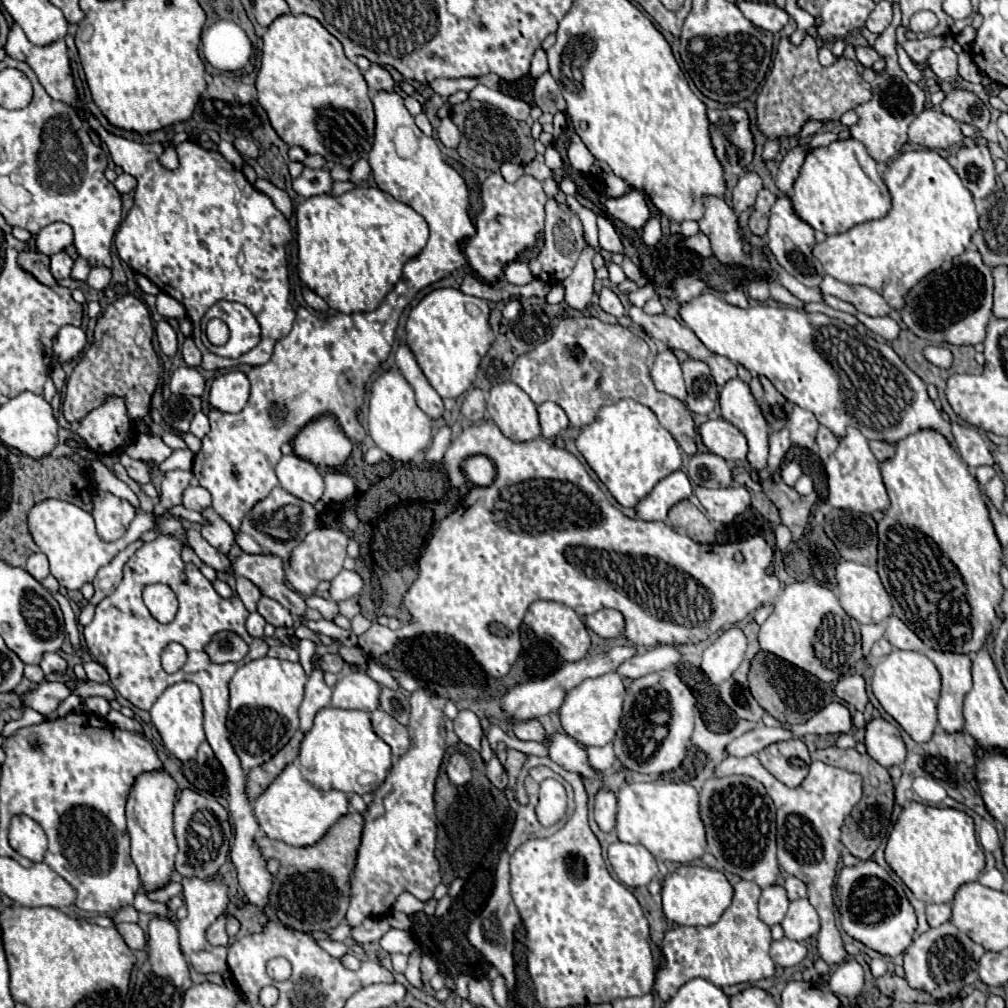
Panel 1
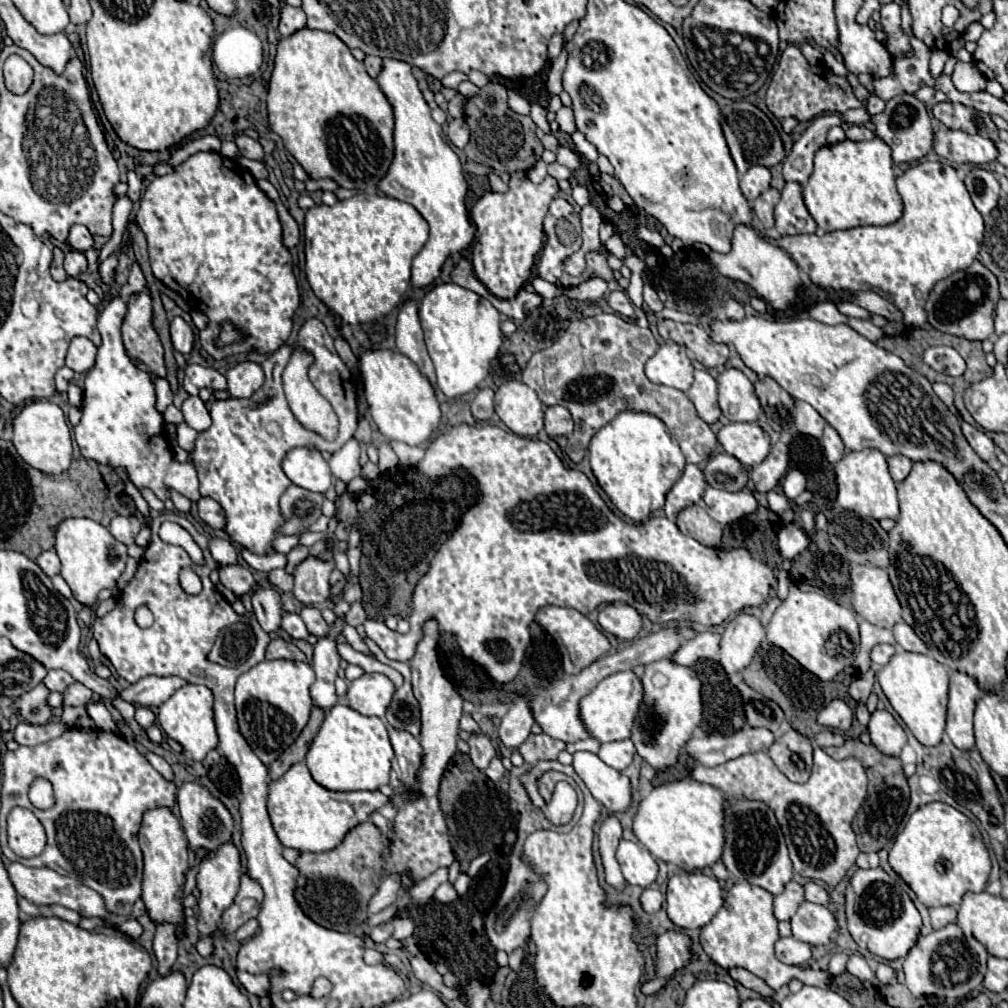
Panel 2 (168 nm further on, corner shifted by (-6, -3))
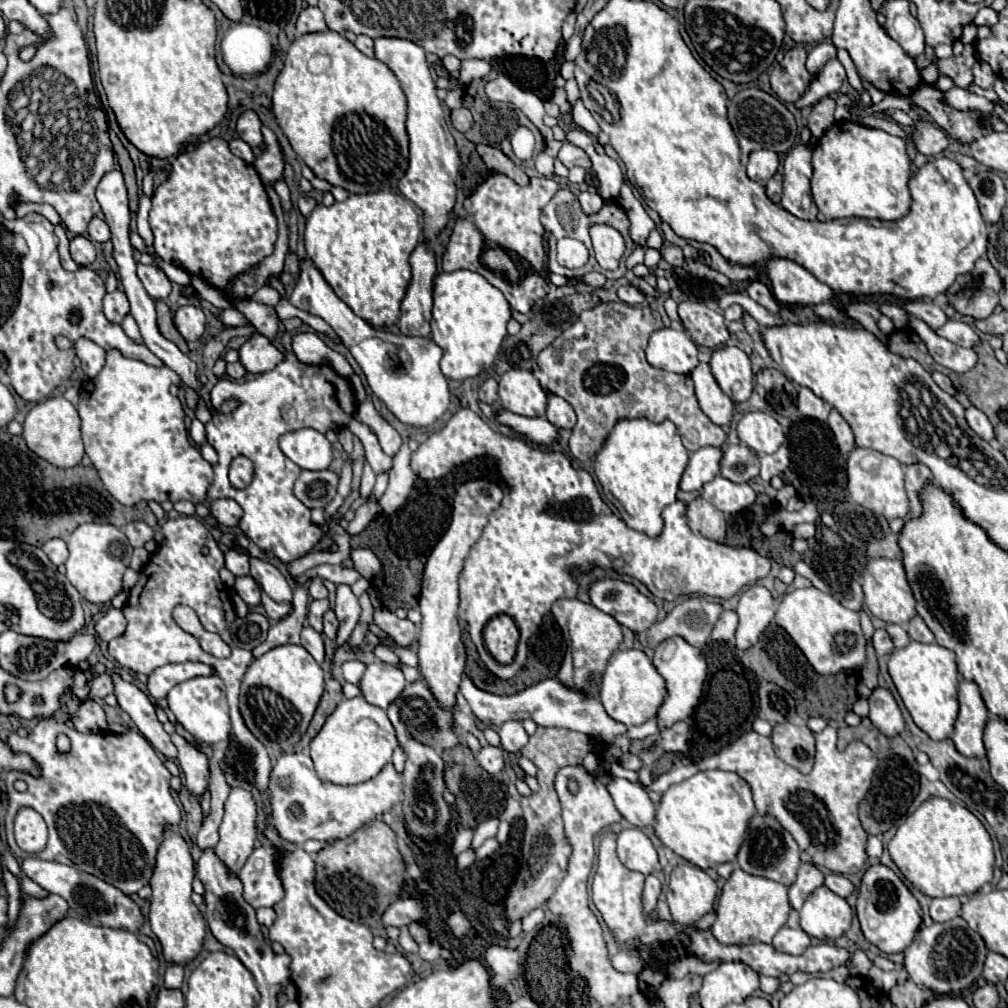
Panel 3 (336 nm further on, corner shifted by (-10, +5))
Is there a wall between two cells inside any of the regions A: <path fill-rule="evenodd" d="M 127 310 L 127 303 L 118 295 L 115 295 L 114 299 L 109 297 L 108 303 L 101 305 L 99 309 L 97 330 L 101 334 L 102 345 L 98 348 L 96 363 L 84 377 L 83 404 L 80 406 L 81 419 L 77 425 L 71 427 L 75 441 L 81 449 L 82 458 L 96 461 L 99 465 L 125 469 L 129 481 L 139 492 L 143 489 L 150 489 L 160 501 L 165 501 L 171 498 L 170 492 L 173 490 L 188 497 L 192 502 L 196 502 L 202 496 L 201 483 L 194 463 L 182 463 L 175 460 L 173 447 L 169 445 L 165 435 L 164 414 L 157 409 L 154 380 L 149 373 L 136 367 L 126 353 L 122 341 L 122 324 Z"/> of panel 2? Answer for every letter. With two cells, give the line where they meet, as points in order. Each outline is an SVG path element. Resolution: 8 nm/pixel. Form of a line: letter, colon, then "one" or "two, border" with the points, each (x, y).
A: one

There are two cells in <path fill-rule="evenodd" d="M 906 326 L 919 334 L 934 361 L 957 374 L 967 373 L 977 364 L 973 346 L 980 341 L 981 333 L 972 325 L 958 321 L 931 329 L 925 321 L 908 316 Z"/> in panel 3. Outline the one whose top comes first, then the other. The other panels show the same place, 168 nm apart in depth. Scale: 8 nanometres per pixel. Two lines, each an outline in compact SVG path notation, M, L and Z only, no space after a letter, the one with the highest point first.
M908 316L906 326L919 334L934 361L957 374L967 373L977 364L978 357L973 348L961 347L935 334L925 321Z
M958 321L946 322L935 329L935 334L965 348L973 348L982 337L981 333L972 325Z

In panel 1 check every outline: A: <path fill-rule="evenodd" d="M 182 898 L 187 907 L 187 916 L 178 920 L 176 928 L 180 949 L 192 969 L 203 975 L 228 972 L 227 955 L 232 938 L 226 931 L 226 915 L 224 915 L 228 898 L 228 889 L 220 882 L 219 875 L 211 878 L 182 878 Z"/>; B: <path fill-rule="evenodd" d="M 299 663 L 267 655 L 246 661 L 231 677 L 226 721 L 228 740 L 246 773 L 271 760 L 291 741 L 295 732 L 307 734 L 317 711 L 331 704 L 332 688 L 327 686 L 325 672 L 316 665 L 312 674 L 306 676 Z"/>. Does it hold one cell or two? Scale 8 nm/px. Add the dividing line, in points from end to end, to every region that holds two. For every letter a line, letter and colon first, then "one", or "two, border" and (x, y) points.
A: two, border (223, 915), (219, 915), (208, 926), (205, 938), (213, 945), (226, 944), (228, 946)
B: two, border (308, 676), (304, 683), (303, 697), (297, 709), (298, 730)

